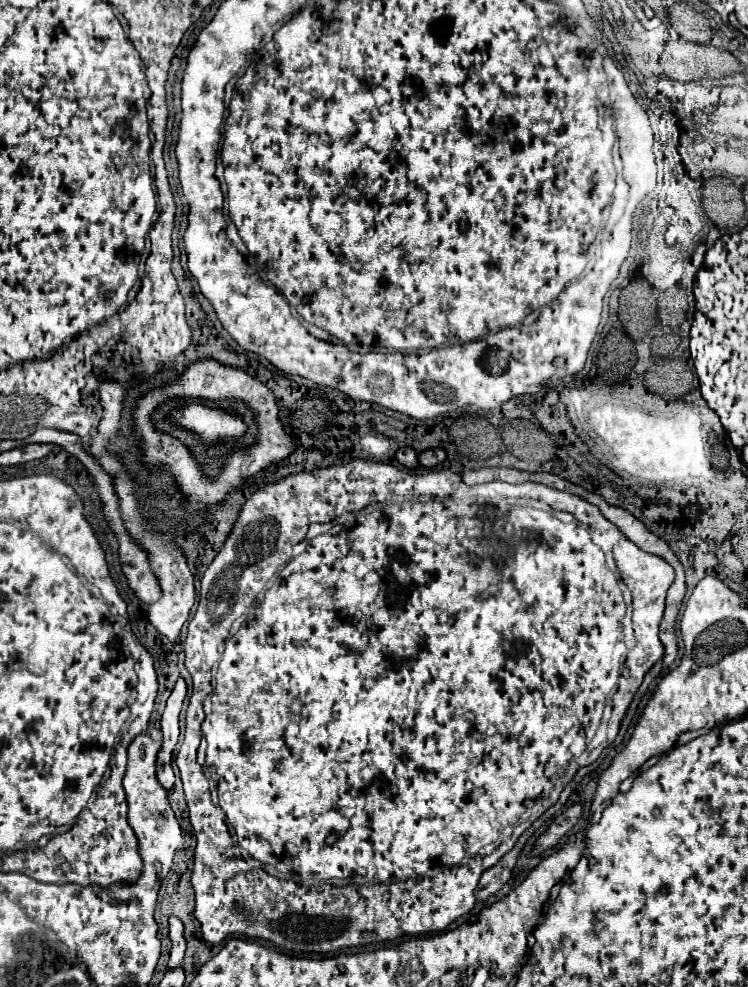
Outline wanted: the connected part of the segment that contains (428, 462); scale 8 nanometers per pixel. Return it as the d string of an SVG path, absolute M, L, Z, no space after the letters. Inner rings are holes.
M430 448L430 450L424 450L418 454L418 462L426 468L432 468L444 460L446 460L446 452L442 448Z

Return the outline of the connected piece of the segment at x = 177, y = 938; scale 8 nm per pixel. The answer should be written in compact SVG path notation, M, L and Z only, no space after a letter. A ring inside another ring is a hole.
M170 916L170 942L172 942L172 950L170 950L168 968L176 968L176 966L182 964L184 952L186 952L184 924L182 924L182 920L176 918L176 916Z

